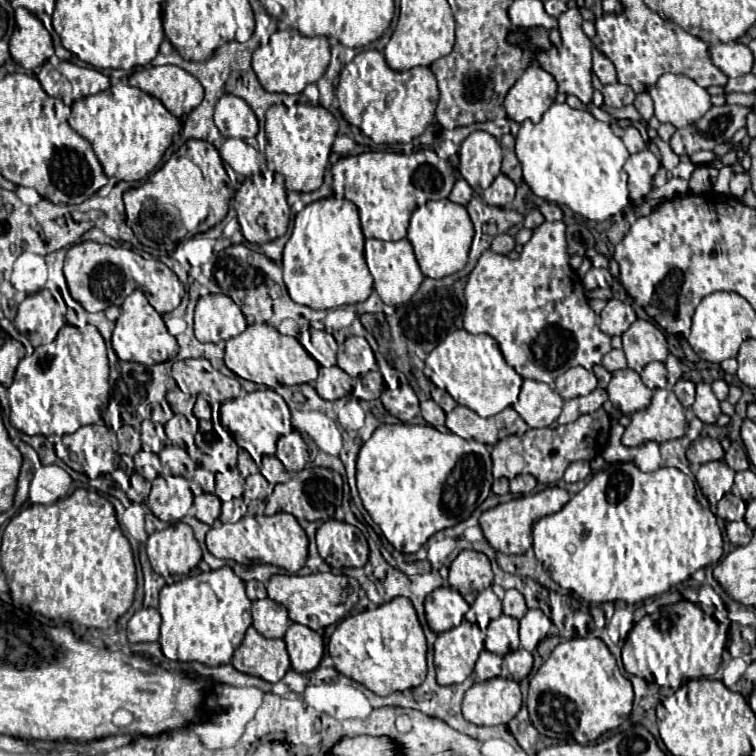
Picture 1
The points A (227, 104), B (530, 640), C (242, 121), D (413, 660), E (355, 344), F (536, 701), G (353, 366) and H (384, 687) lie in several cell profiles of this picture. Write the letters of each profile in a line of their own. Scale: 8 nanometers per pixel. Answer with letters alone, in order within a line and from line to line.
A C
B
D H
E G
F

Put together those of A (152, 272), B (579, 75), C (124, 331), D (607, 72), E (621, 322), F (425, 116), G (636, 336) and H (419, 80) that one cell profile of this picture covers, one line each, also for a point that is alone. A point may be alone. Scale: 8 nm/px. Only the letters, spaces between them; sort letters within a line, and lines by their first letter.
A
B
C
D
E
F H
G

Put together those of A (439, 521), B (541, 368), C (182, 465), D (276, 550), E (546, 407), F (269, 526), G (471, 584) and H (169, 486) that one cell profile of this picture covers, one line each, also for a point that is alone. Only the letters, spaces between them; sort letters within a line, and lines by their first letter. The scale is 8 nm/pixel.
A
B
C
D F
E
G
H

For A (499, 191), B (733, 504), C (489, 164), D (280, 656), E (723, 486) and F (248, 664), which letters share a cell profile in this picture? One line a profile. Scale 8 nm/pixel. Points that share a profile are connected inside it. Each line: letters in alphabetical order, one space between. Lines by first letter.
A
B
C
D F
E

